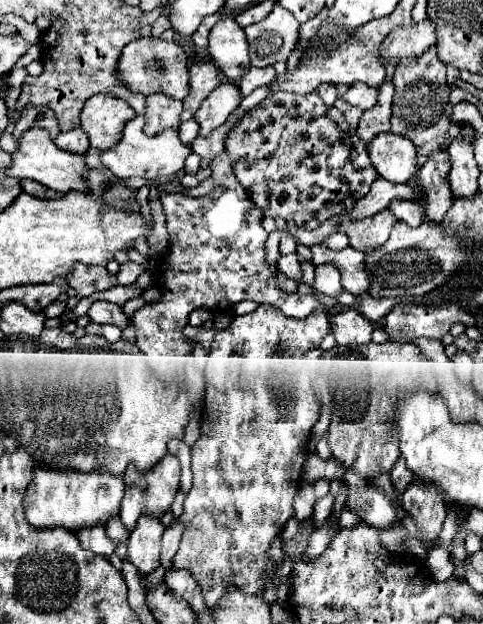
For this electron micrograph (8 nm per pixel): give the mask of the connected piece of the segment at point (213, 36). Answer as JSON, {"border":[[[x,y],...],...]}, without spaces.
{"border":[[[226,16],[210,30],[210,56],[214,64],[232,80],[238,82],[242,74],[250,68],[248,60],[248,42],[244,30],[236,24],[232,16]]]}

